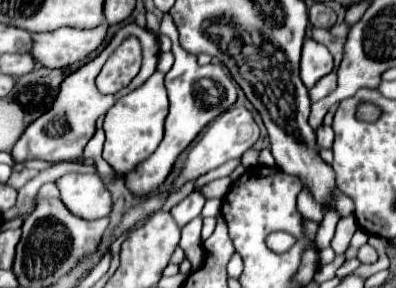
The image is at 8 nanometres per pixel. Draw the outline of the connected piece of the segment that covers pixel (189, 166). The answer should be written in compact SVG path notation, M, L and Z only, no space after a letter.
M230 107L228 111L224 111L220 117L216 117L202 133L200 141L190 147L190 153L188 153L188 159L184 163L184 169L182 169L182 175L176 183L176 189L180 189L188 179L196 179L200 175L204 175L206 171L226 163L228 159L234 159L234 157L242 157L254 143L256 139L260 137L260 129L252 117L252 113L246 109L246 107Z

